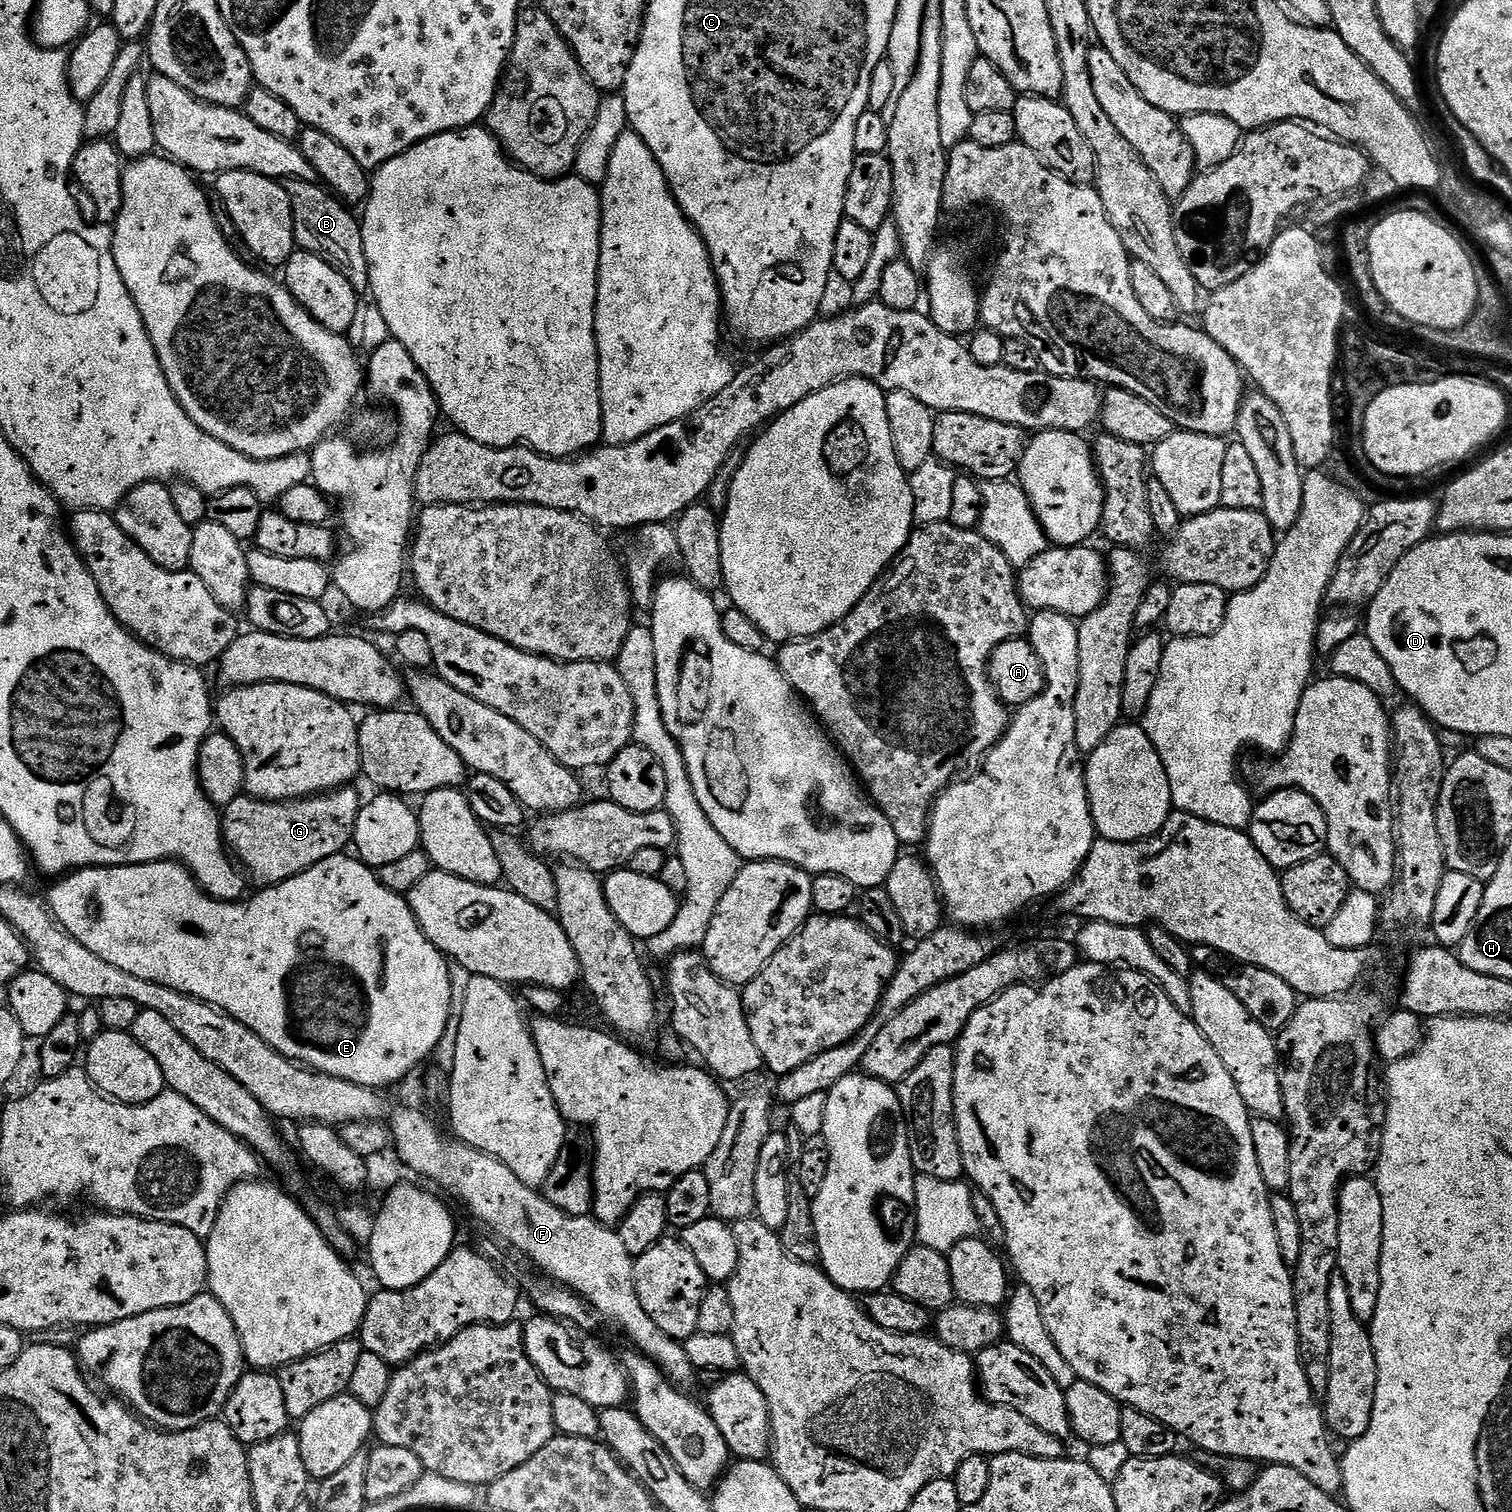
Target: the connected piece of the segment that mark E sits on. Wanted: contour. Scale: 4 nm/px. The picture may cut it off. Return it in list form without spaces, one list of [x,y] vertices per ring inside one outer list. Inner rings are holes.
[[[348,855],[326,858],[318,862],[318,866],[310,866],[310,870],[286,882],[261,887],[257,896],[249,895],[241,900],[216,900],[208,895],[191,872],[178,860],[123,864],[117,868],[81,868],[57,879],[53,883],[56,885],[49,890],[48,896],[46,895],[46,903],[57,922],[74,938],[78,938],[78,942],[82,942],[86,950],[98,954],[102,962],[110,962],[110,966],[118,966],[118,970],[126,970],[126,974],[134,974],[134,978],[142,978],[146,982],[154,982],[170,990],[178,990],[182,994],[221,1008],[225,1014],[242,1022],[242,1026],[254,1030],[254,1034],[258,1034],[262,1042],[278,1050],[278,1054],[282,1054],[287,1060],[294,1060],[314,1072],[330,1074],[334,1078],[342,1078],[358,1086],[384,1090],[387,1084],[396,1084],[403,1076],[410,1075],[439,1046],[440,1039],[447,1032],[449,1035],[448,1019],[451,1016],[453,1019],[454,1016],[451,972],[453,969],[444,953],[432,945],[430,938],[426,938],[407,899],[399,892],[386,890],[386,886],[382,886],[379,875],[373,869],[355,855]]]

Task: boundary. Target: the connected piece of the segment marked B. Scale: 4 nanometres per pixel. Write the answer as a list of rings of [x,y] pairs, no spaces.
[[[286,180],[283,181],[283,185],[286,194],[290,198],[290,206],[294,214],[294,230],[296,231],[297,245],[303,251],[330,262],[330,266],[334,266],[334,270],[338,270],[342,274],[342,278],[346,278],[346,282],[350,282],[350,286],[358,294],[367,293],[369,291],[368,259],[366,258],[366,246],[364,245],[364,229],[357,213],[355,216],[352,213],[355,211],[349,205],[342,200],[337,200],[327,188],[319,183],[310,180]]]

